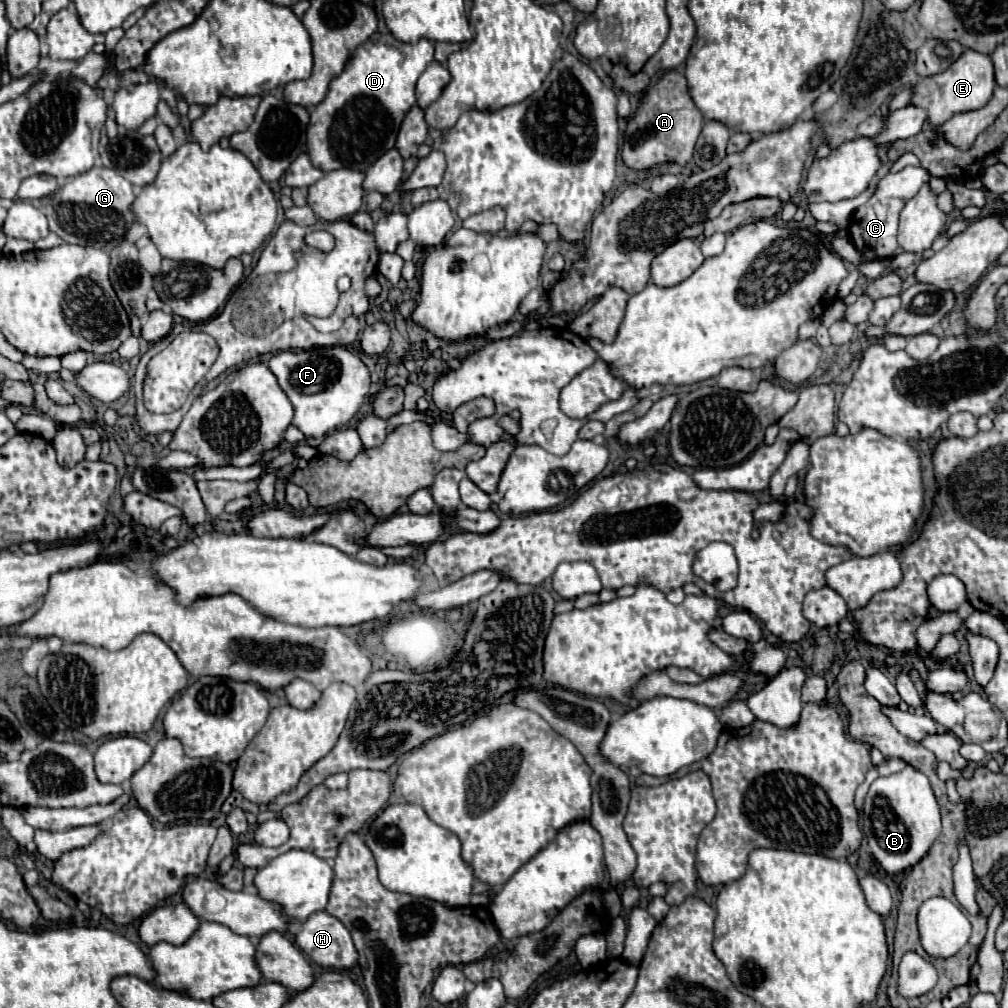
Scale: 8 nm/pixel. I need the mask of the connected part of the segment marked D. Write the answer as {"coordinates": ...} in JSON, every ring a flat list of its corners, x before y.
{"coordinates":[[374,33,362,43,342,73,330,81,326,97,310,113,306,127,306,153,324,173,354,169,364,173,378,157,390,151,404,115,416,103,416,81,434,59,434,45,420,39,416,45,398,43,390,33]]}

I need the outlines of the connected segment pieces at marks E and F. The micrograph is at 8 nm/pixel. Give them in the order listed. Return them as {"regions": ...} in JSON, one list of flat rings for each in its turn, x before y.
{"regions":[[[966,49,962,53,962,57,958,57,958,61,954,61,954,65,950,65,950,69,946,69,944,73,920,79,914,85,910,105,922,107,928,115,926,121,930,125,938,127,938,125,946,123,956,113,982,109,986,105,986,101,992,97,994,87,996,87,994,65,992,65,990,57,982,55,982,53,974,53,972,49]],[[342,345,308,351,282,351,270,357,268,367,294,407,292,425,296,425,306,437,314,439,322,439,346,425,362,407,372,383,370,371,362,359]]]}

